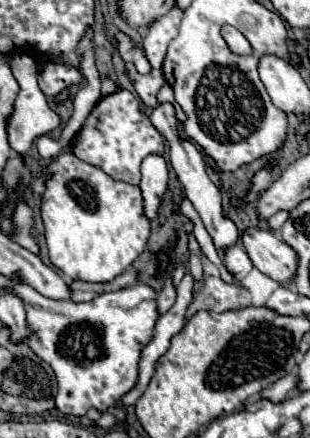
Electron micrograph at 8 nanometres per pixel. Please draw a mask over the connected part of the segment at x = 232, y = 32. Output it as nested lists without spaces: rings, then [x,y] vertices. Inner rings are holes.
[[[226,25],[224,29],[222,29],[222,35],[224,35],[224,39],[226,39],[226,43],[228,43],[228,47],[234,51],[234,53],[240,53],[240,55],[248,55],[252,49],[250,49],[250,43],[246,41],[246,37],[238,31],[238,29],[234,29],[234,27],[230,27],[230,25]]]

